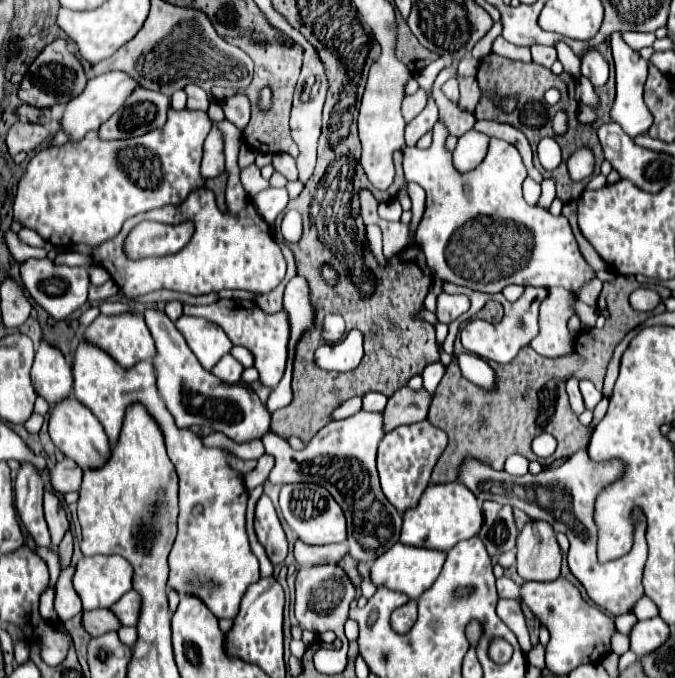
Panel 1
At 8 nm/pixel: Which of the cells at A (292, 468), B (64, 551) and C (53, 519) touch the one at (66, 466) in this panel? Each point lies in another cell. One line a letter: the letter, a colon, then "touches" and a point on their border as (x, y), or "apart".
A: apart
B: apart
C: touches (56, 493)

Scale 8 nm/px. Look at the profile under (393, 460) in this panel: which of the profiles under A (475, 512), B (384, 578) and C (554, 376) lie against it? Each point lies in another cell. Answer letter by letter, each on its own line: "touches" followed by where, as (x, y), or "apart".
A: touches (419, 499)
B: apart
C: touches (443, 449)

